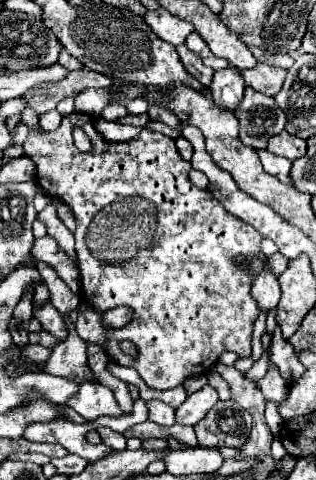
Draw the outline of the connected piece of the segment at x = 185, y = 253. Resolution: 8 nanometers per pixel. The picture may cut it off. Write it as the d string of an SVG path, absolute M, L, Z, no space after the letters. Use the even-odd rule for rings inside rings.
M26 107L21 113L21 122L25 123L29 127L29 134L24 142L24 154L36 164L36 180L38 184L42 186L42 190L46 190L48 196L56 198L56 200L62 200L64 204L68 204L74 212L74 218L76 218L76 262L78 262L78 270L80 270L80 286L82 286L82 298L86 304L90 304L94 310L98 312L106 312L106 310L112 310L116 306L130 306L134 310L134 318L130 324L126 324L124 328L120 330L108 330L106 332L106 352L110 358L114 358L120 366L134 366L138 370L138 374L142 376L142 380L150 386L150 388L158 388L158 390L168 390L168 388L176 388L180 386L188 376L200 376L200 374L210 374L218 362L218 356L224 352L224 350L232 350L236 352L240 358L248 358L252 354L252 330L254 330L254 322L260 314L254 298L250 296L250 286L252 286L252 278L248 276L246 268L248 268L248 262L260 254L260 240L262 236L252 228L248 226L246 222L242 222L238 216L230 214L224 210L224 206L210 198L210 192L208 190L200 190L196 188L190 178L188 178L188 172L192 170L190 162L182 160L182 156L178 154L176 150L176 144L172 138L164 136L162 132L154 132L154 130L148 130L144 128L134 140L128 140L124 144L108 144L102 134L98 134L98 130L94 128L94 118L88 116L88 114L82 114L82 112L74 112L70 116L64 116L62 118L62 124L52 130L52 132L46 132L42 129L39 130L39 118L38 114L30 107ZM74 128L82 128L86 132L86 136L92 140L92 152L78 152L76 146L74 146L74 140L72 140L72 130ZM242 254L246 256L246 262L242 266L236 266L234 264L234 258ZM120 340L130 340L136 344L138 348L138 358L130 358L126 356L120 348L118 348L118 342Z

